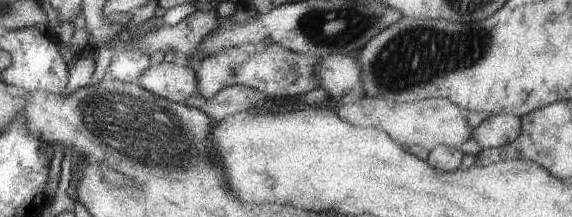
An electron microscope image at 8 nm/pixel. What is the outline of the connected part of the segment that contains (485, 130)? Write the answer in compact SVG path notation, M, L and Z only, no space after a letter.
M497 114L487 116L477 128L473 128L471 138L481 146L481 150L493 150L515 142L519 134L521 134L521 118Z

